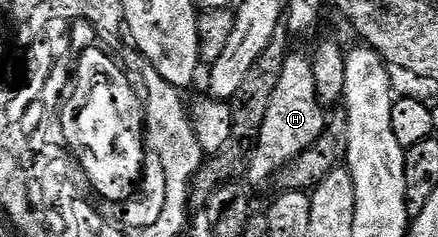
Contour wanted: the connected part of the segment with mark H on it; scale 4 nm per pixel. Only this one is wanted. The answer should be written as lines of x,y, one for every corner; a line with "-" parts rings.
287,55
284,70
280,70
280,82
272,90
272,102
268,102
268,114
264,114
264,126
260,126
258,140
246,162
244,180
247,185
266,184
275,179
278,171
292,158
296,158
326,129
327,113
324,105
318,100
314,66
309,55

